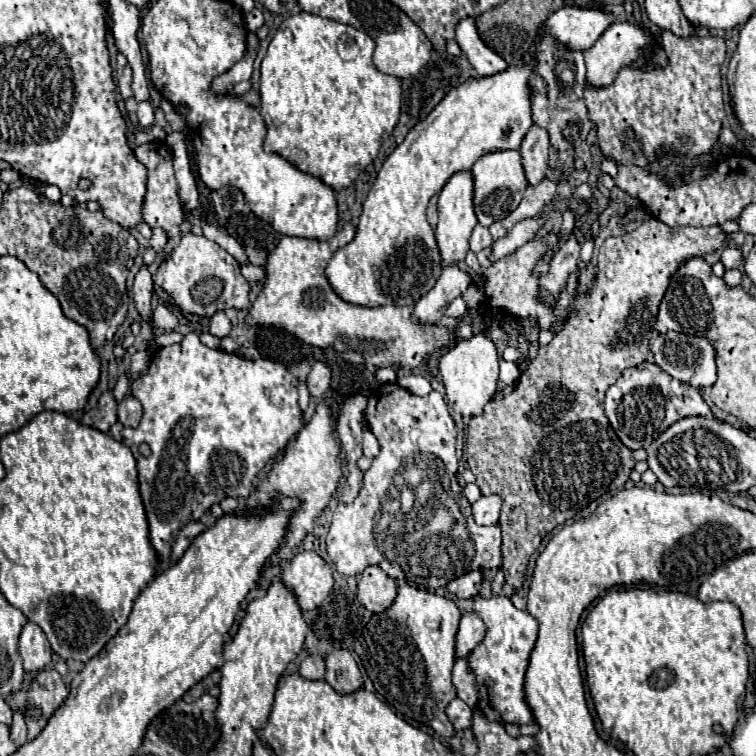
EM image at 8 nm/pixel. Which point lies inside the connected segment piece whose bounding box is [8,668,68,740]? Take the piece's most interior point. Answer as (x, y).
(47, 692)

